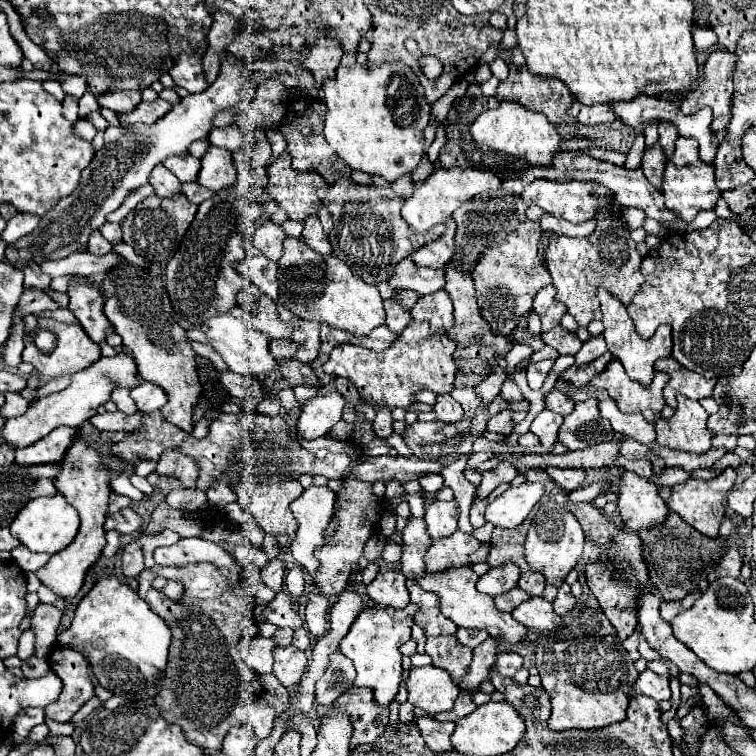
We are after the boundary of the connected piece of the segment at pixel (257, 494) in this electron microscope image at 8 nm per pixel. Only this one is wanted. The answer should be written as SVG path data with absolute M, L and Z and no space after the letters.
M286 481L278 485L242 483L234 485L232 491L264 533L280 537L296 531L298 523L290 513L290 503L304 491L298 481Z

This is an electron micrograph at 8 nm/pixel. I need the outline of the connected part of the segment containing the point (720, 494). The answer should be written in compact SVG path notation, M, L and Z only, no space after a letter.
M724 469L718 477L710 479L710 481L702 481L702 479L688 479L686 483L674 485L672 487L672 495L666 501L668 507L678 513L690 527L694 527L696 531L700 531L706 537L718 537L718 527L724 519L724 499L728 495L728 491L734 487L736 481L736 471L734 469Z

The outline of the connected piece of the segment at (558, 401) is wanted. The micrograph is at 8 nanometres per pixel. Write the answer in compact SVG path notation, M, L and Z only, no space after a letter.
M552 389L546 395L546 409L554 411L554 413L560 413L564 417L564 415L568 415L574 409L574 401L570 401L570 397L566 397L562 391Z

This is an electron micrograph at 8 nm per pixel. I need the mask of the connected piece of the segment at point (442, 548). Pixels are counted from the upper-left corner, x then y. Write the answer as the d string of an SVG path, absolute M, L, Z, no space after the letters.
M456 531L450 537L432 541L424 557L426 569L430 573L442 573L452 567L472 567L474 563L470 561L470 553L474 553L478 547L480 547L480 541L462 531Z

